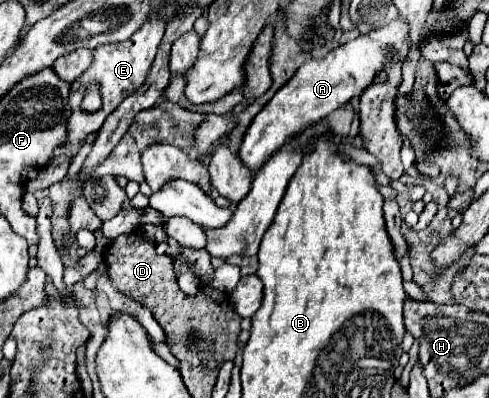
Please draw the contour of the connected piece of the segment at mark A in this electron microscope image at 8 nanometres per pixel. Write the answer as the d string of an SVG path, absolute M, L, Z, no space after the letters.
M398 17L384 27L370 31L368 35L360 35L354 41L336 47L322 59L308 59L252 121L240 147L240 159L244 165L256 171L268 157L272 157L272 153L280 149L280 145L284 145L284 141L328 117L332 111L346 105L352 97L358 97L368 85L378 81L388 61L404 63L412 45L414 43L408 35L408 23Z

